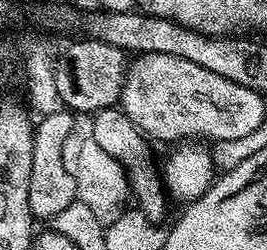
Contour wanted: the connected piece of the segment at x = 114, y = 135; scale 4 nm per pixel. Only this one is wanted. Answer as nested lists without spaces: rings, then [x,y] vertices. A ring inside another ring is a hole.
[[[119,107],[100,109],[91,117],[92,126],[88,130],[89,137],[97,141],[101,149],[122,163],[128,178],[128,187],[137,209],[152,222],[163,221],[166,212],[166,200],[168,196],[159,169],[151,161],[152,152],[148,145],[149,141],[141,132],[141,129],[132,121],[132,118],[124,113]]]

